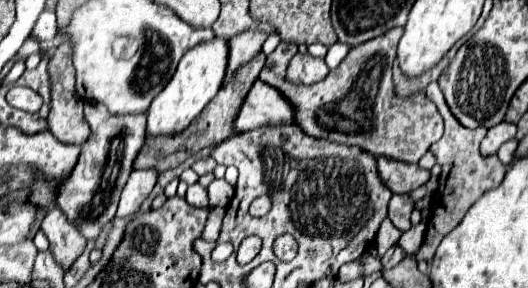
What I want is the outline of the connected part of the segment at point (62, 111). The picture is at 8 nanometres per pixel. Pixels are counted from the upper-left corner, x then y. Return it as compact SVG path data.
M66 40L56 49L56 54L50 56L50 64L48 64L48 72L52 78L52 102L50 102L50 116L48 116L48 126L50 132L60 140L60 142L68 142L68 144L84 144L90 136L90 126L84 118L84 102L82 98L76 94L75 88L75 69L72 64L72 43Z

